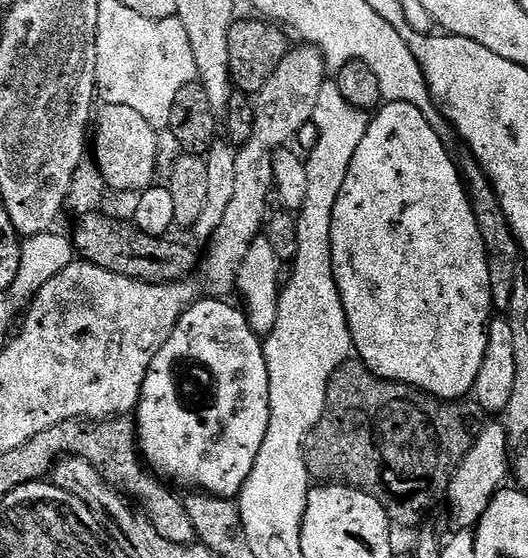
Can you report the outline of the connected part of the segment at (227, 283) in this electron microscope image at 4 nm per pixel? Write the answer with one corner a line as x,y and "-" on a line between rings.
299,45
300,47
293,46
286,53
286,57
282,57
282,61
278,65
278,69
274,69
274,73
270,73
270,77
266,81
266,85
263,89
259,91
259,93
255,96
254,106
256,108
256,116
254,117
254,133
250,136
250,141
248,143
243,144
236,151
236,164
234,165
234,197
230,197
230,205
226,205
226,213
222,217
222,225
218,225
218,229
213,233
212,238
207,240
206,247
208,247
208,252
205,255
202,255
202,271
204,267
204,279
208,282
208,287
213,296
216,297
224,297
227,296
227,291
230,292
236,286
236,274
238,273
238,269
242,265
242,261
246,257
246,253
250,253
250,245
252,242
258,238
261,238
262,232
264,230
264,218
266,217
266,213
268,212
268,205
270,200
274,195
274,167
272,165
272,158
276,156
276,152
281,150
285,145
291,144
288,143
297,138
299,136
300,130
302,129
302,125
306,125
307,123
312,122
312,114
314,113
314,105
318,105
318,93
322,93
322,85
326,81
326,68
324,65
324,59
320,55
320,51
317,47
310,47
307,45

